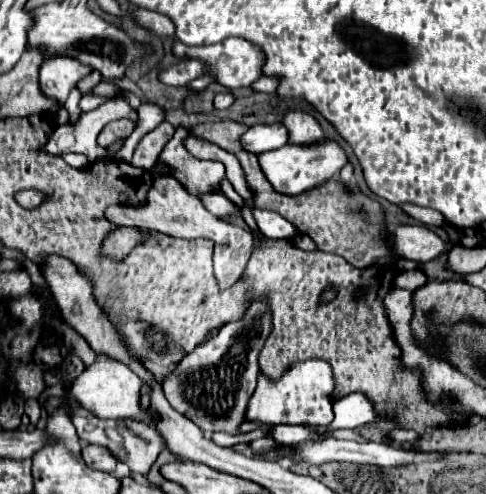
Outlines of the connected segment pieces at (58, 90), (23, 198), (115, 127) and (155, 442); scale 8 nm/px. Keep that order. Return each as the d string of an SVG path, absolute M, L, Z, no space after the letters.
M67 55L47 57L39 71L41 89L47 97L53 97L63 105L71 87L75 87L79 79L85 77L87 73L91 73L91 67L83 65L73 57Z
M19 191L15 199L17 199L17 203L19 203L21 207L25 207L25 209L33 209L33 207L37 207L37 205L43 203L45 195L43 195L41 191Z
M115 121L115 123L109 123L109 125L103 129L103 133L99 133L97 143L99 143L101 147L107 147L107 145L111 145L115 139L129 137L131 131L133 131L131 121Z
M131 421L117 423L115 429L123 437L123 445L117 445L117 449L111 451L119 451L117 453L119 461L127 463L131 473L147 475L157 455L165 449L159 433L155 429L147 429L147 425L139 425Z

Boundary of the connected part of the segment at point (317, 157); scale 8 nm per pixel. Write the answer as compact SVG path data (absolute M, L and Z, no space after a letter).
M323 139L323 141L311 143L311 145L287 143L287 145L279 147L279 149L261 153L259 163L263 167L263 173L267 175L267 179L271 181L271 185L279 193L297 195L297 193L303 193L303 191L307 191L307 189L331 179L335 173L339 173L339 169L347 163L347 153L333 139Z

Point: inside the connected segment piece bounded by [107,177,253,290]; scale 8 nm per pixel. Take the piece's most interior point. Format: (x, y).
(170, 208)

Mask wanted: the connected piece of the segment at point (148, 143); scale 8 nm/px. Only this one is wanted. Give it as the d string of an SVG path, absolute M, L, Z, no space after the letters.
M163 121L159 127L155 127L151 133L147 133L137 143L135 153L131 157L131 165L141 167L141 169L151 169L159 161L159 155L165 149L165 145L171 141L173 133L175 133L175 129L167 121Z

